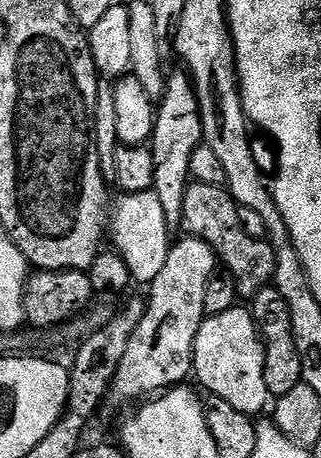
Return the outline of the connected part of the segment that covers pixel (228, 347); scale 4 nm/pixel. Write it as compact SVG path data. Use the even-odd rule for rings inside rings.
M235 304L228 312L212 314L202 319L200 332L196 332L196 344L194 345L193 377L198 377L198 382L207 391L207 395L224 400L251 416L258 416L262 409L269 407L272 395L268 392L268 384L264 384L264 360L266 348L262 335L258 332L258 326L254 323L253 313L249 309L241 310L241 305Z

